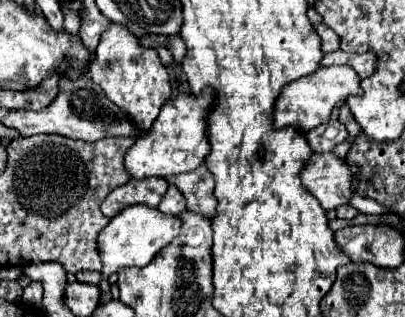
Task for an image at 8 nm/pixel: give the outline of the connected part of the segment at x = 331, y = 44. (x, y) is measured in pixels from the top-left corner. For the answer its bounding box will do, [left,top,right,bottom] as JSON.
[313,24,339,54]

